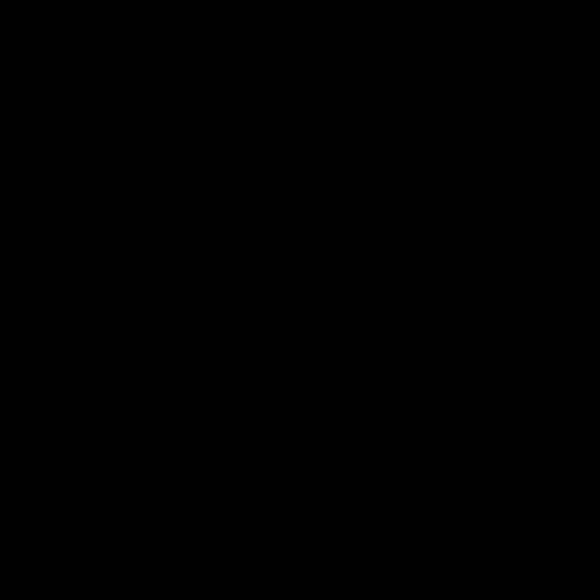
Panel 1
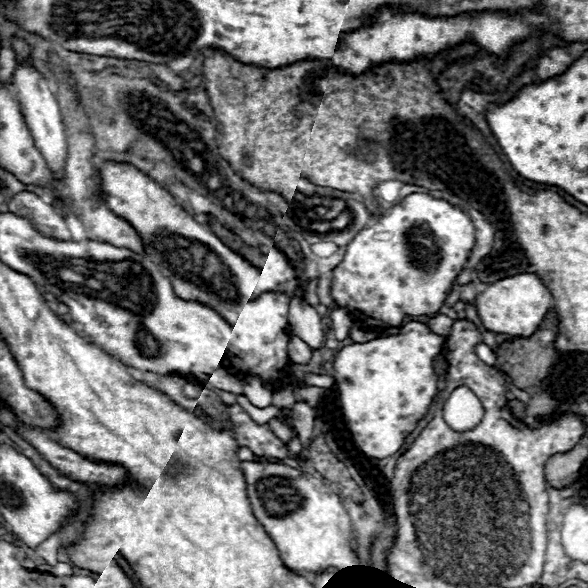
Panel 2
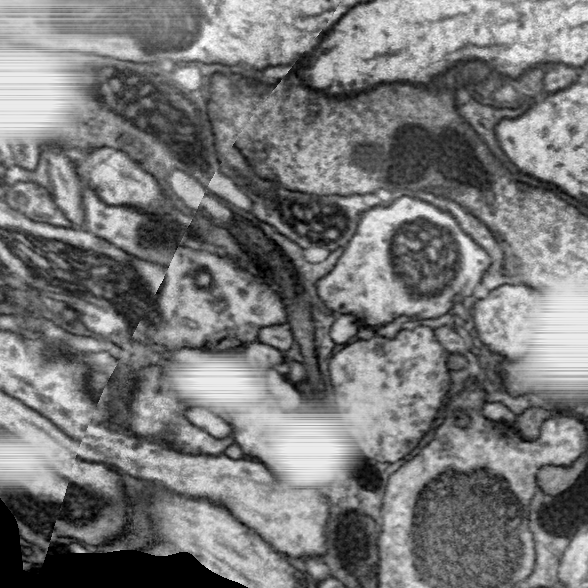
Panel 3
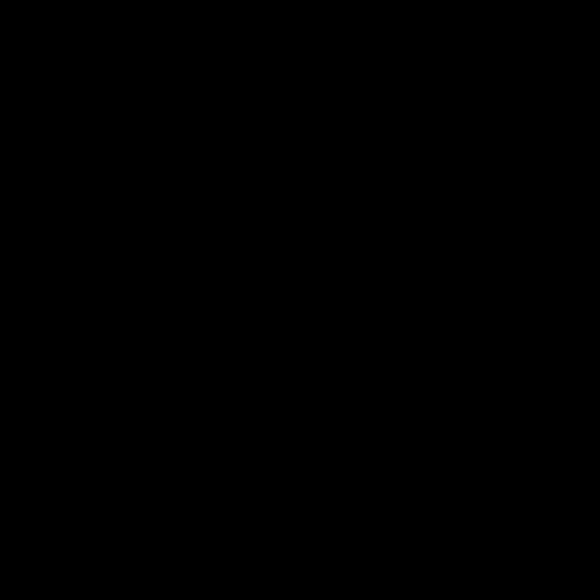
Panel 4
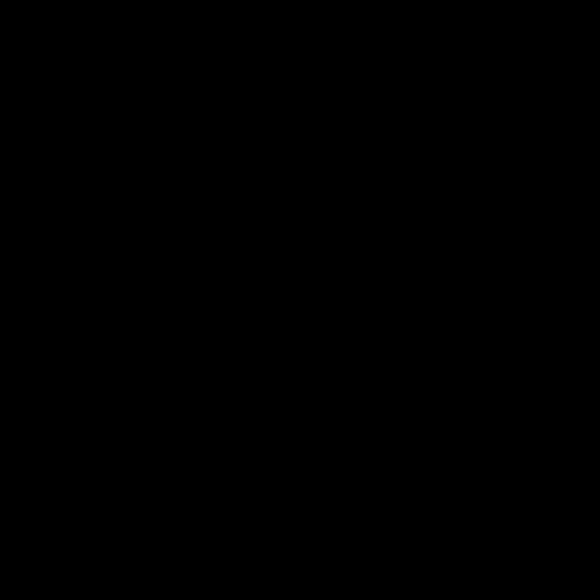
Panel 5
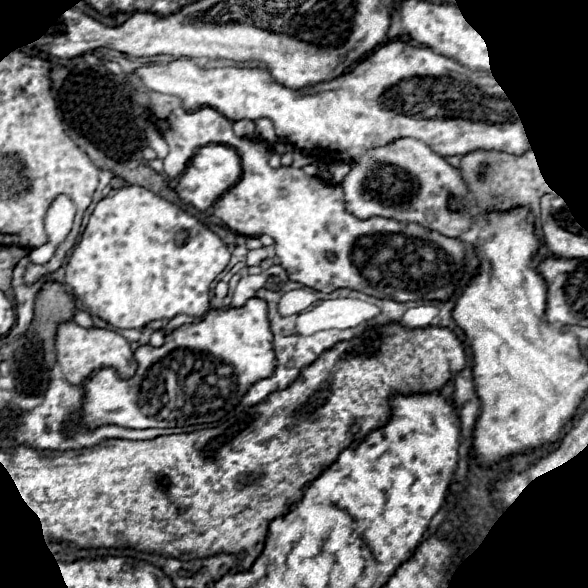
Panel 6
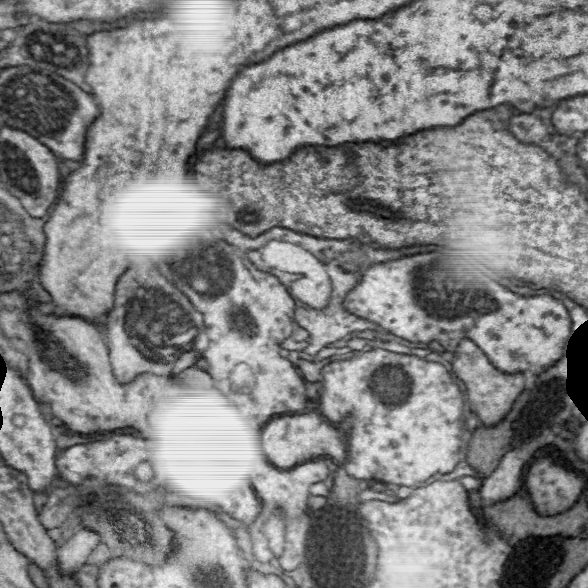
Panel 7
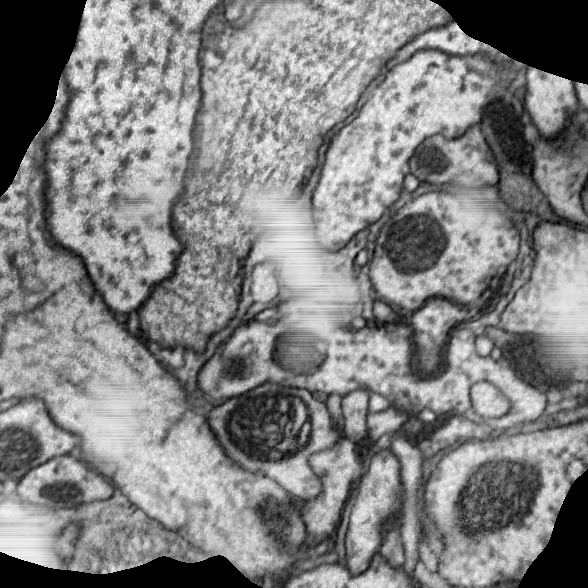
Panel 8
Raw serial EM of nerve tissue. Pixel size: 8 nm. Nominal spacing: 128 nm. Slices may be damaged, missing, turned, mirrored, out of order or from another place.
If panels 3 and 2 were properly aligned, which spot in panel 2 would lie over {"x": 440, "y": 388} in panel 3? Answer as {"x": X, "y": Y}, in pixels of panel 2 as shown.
{"x": 440, "y": 385}

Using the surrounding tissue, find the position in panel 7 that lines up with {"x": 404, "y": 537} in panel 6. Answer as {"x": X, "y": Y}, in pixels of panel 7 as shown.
{"x": 354, "y": 34}

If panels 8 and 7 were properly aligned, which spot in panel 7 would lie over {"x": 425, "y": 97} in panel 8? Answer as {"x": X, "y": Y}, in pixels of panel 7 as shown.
{"x": 527, "y": 334}

